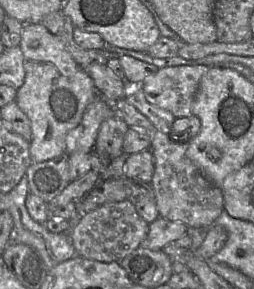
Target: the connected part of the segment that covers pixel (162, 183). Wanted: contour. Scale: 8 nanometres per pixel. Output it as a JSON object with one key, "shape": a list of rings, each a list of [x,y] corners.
{"shape":[[[124,98],[114,102],[114,111],[129,126],[144,131],[150,138],[150,151],[154,158],[154,174],[150,188],[159,212],[159,216],[170,221],[179,221],[187,227],[209,228],[224,210],[222,189],[209,180],[187,157],[188,143],[179,143],[169,134],[164,134],[150,123],[133,105]]]}

